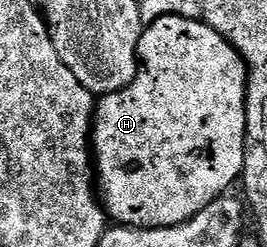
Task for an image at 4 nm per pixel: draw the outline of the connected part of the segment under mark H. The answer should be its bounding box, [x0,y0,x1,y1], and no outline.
[90,16,248,230]

